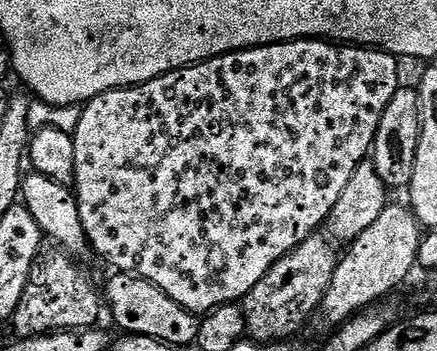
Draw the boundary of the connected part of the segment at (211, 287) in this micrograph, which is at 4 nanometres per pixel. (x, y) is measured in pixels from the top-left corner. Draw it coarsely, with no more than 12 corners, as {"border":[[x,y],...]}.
{"border":[[316,38],[81,108],[79,218],[208,314],[328,221],[402,87]]}

